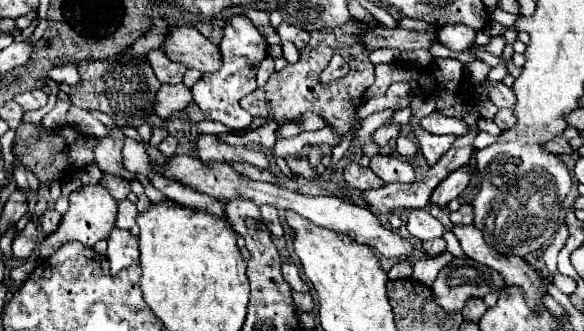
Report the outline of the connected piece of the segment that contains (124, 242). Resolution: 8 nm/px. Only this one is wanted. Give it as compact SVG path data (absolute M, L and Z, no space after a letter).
M113 229L109 233L109 249L107 259L111 263L111 273L119 273L121 269L139 263L139 239L123 229Z

